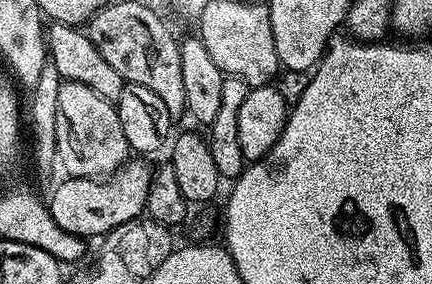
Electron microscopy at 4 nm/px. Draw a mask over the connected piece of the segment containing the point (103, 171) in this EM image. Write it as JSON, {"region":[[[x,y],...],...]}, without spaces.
{"region":[[[64,81],[59,86],[57,108],[57,149],[56,159],[65,167],[66,177],[82,176],[95,180],[112,176],[126,160],[131,149],[114,101],[103,98],[83,86],[83,82]]]}

